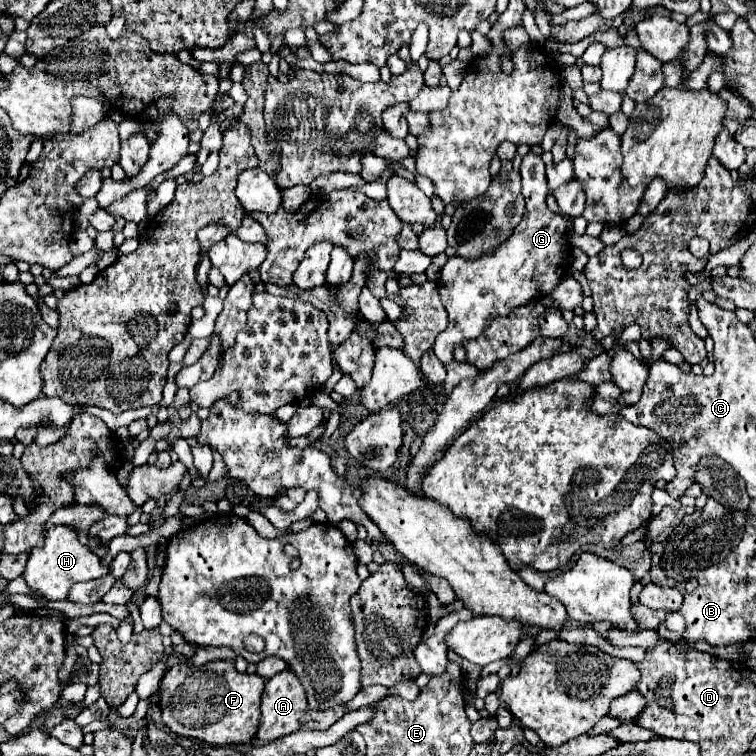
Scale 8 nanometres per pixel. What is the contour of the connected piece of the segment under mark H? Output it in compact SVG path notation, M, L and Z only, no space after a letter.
M64 525L52 527L44 533L44 545L36 547L28 555L28 563L24 569L24 581L34 591L32 597L42 597L46 601L66 599L68 589L78 581L90 581L106 575L110 571L108 565L102 565L100 557L94 555L86 545L82 545L76 537L74 529Z

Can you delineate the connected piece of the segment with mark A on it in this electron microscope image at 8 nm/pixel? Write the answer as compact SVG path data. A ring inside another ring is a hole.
M286 669L282 673L278 673L276 677L272 677L270 681L266 681L266 689L264 689L264 695L262 695L262 707L260 707L262 719L260 719L256 737L260 741L274 741L274 739L286 737L288 733L302 729L304 725L312 730L326 730L344 715L345 706L346 703L341 703L324 711L308 709L306 693L304 693L298 677L290 669Z

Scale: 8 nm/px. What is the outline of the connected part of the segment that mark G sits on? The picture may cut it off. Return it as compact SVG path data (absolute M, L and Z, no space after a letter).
M532 151L522 159L522 167L520 167L520 175L522 175L522 195L526 197L526 213L520 221L520 225L514 229L512 237L508 237L508 241L504 241L504 245L500 245L500 249L492 249L492 253L486 253L484 257L478 257L478 261L466 261L458 255L448 257L446 265L440 271L440 279L438 279L438 291L440 291L440 299L442 305L448 313L448 327L446 331L440 333L440 337L436 339L434 347L436 347L436 357L442 363L448 363L454 355L454 347L462 345L468 339L476 339L494 317L498 315L508 315L512 309L548 295L564 277L564 273L570 267L570 241L566 237L566 221L560 213L554 213L548 209L546 205L546 197L548 197L548 183L546 183L546 173L544 173L544 161L540 155L534 155Z

